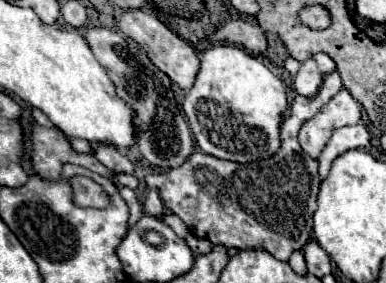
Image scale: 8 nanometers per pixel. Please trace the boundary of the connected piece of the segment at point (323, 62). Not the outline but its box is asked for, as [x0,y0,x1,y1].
[313,52,335,74]

